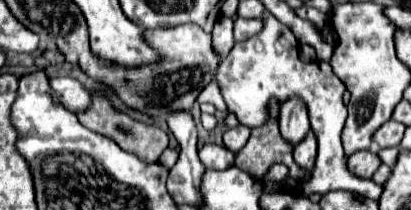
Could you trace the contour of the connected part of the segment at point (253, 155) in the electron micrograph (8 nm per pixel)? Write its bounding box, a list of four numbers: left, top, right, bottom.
[235,100,305,180]

